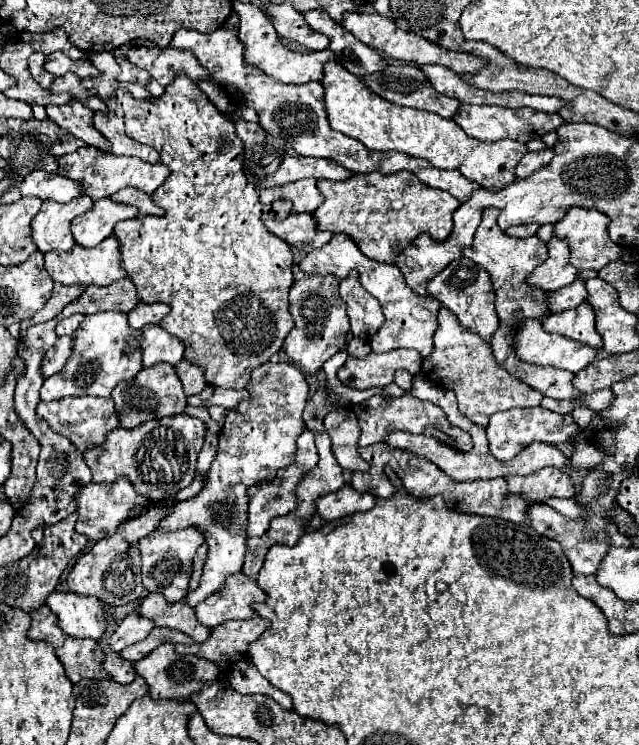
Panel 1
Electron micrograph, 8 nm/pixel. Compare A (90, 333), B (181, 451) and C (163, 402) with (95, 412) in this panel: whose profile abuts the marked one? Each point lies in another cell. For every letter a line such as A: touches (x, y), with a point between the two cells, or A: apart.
A: touches (76, 396)
B: touches (103, 441)
C: touches (116, 411)

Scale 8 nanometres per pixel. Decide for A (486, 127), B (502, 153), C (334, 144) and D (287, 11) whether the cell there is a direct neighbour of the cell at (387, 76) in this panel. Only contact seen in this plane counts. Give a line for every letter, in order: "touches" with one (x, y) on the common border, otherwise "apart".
A: touches (457, 110)
B: touches (404, 105)
C: apart
D: apart

